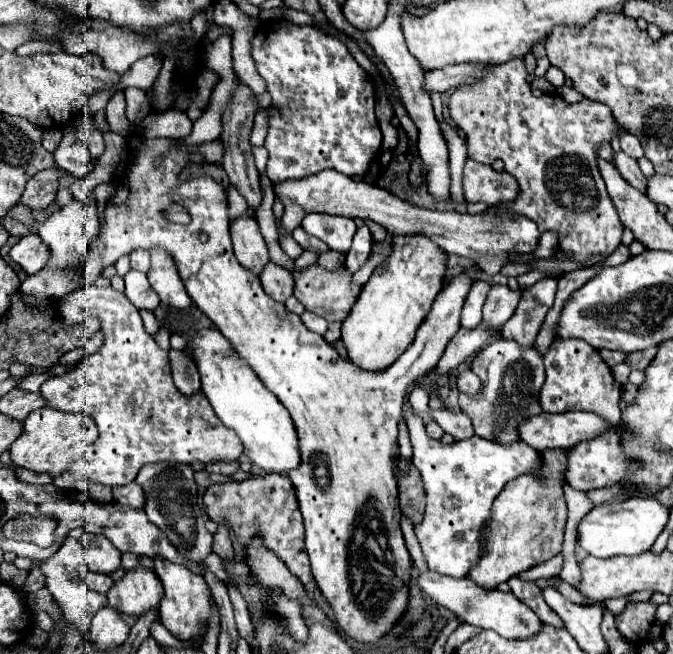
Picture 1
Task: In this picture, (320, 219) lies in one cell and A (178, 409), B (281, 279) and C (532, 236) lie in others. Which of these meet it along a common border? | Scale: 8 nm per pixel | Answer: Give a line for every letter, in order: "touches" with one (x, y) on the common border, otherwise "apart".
A: apart
B: apart
C: touches (326, 213)

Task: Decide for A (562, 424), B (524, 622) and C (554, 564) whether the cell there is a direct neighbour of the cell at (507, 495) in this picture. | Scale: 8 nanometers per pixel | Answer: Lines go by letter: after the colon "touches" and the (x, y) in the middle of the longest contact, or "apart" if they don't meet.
A: touches (554, 449)
B: touches (480, 586)
C: touches (538, 564)

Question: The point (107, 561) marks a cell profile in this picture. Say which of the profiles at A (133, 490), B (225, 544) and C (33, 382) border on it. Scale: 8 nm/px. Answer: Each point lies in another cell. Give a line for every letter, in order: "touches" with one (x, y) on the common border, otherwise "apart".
A: apart
B: apart
C: apart

